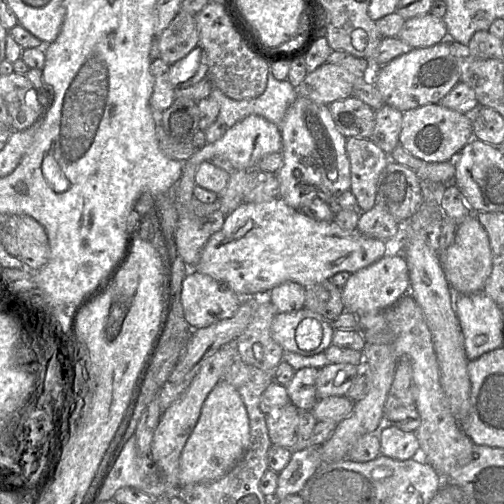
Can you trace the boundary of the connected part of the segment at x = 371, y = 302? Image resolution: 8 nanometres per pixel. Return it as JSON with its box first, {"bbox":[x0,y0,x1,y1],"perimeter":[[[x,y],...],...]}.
{"bbox":[341,255,410,314],"perimeter":[[[386,255],[375,263],[352,273],[344,287],[341,297],[344,311],[356,314],[382,313],[409,293],[410,281],[408,267],[403,255]]]}

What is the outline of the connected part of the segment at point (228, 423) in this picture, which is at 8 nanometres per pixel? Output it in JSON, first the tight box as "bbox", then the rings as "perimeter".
{"bbox":[179,380,249,489],"perimeter":[[[220,380],[204,401],[199,420],[182,451],[179,489],[228,474],[248,449],[249,431],[249,418],[240,394],[229,382]]]}

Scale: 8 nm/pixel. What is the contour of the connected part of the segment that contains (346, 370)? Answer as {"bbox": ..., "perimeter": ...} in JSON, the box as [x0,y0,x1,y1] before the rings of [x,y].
{"bbox":[316,363,362,399],"perimeter":[[[348,363],[328,364],[318,369],[316,379],[317,399],[345,396],[361,371],[362,366]]]}

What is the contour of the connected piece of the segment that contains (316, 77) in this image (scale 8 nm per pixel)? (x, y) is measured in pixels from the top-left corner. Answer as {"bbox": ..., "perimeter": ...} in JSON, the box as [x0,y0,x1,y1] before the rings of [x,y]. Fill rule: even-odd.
{"bbox":[297,63,356,105],"perimeter":[[[324,63],[308,73],[297,88],[297,96],[330,105],[352,96],[356,75],[342,66]]]}

